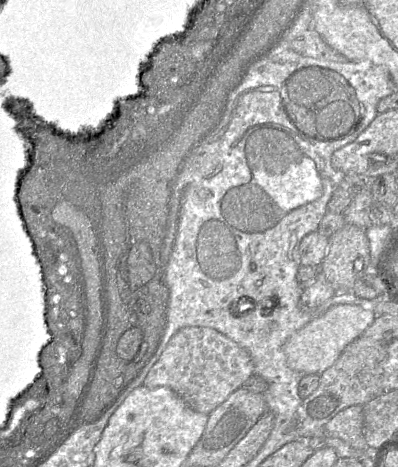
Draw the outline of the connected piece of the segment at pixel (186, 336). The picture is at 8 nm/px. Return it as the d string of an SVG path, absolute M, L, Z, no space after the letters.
M185 327L172 336L148 372L143 386L167 387L194 411L209 415L253 372L253 363L247 351L230 338L208 327Z

